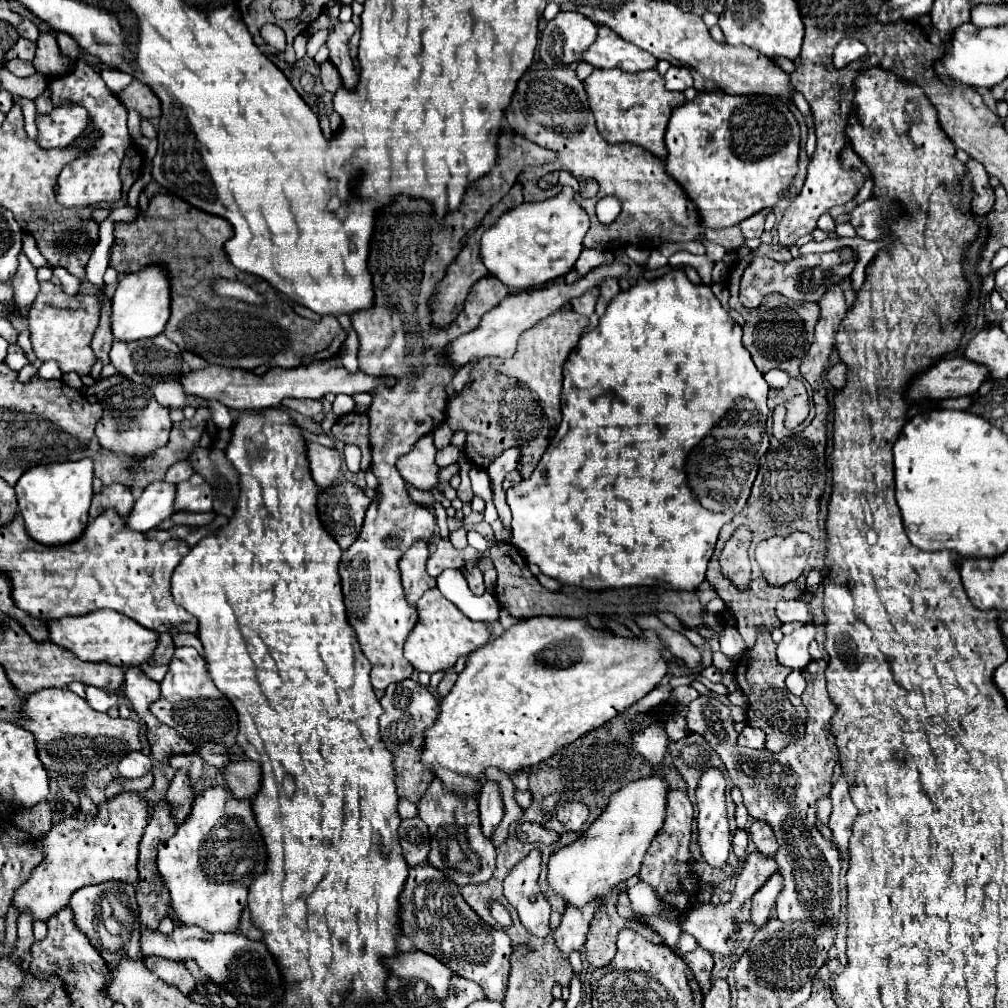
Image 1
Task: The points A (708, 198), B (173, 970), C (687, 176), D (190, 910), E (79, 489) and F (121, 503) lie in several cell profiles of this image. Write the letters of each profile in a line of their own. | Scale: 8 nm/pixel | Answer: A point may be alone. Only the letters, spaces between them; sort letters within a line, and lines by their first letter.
A C
B
D
E
F

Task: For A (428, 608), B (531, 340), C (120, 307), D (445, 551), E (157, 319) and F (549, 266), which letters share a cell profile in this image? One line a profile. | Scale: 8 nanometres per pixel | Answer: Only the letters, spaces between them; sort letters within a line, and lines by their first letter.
A
B
C E
D
F

